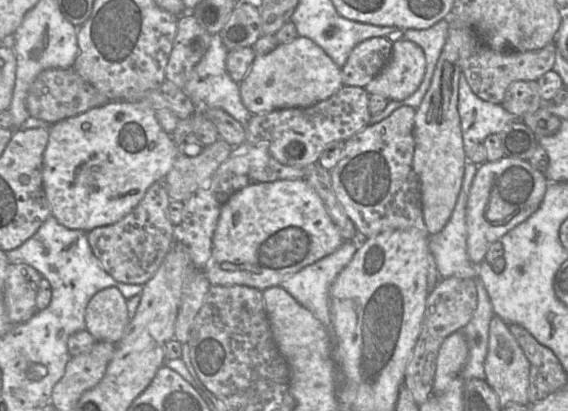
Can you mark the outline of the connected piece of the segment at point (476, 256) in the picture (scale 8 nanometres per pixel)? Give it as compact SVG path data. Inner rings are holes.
M505 156L477 166L466 206L467 254L473 264L479 265L494 242L538 210L548 185L544 173L526 160Z

